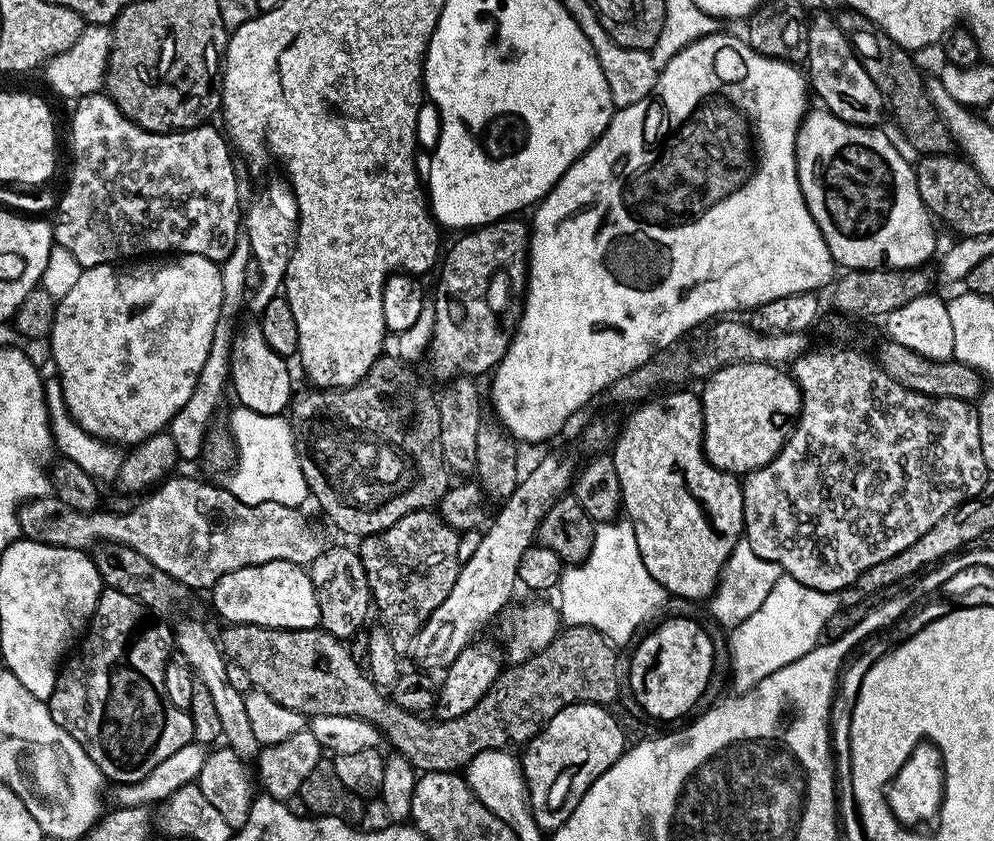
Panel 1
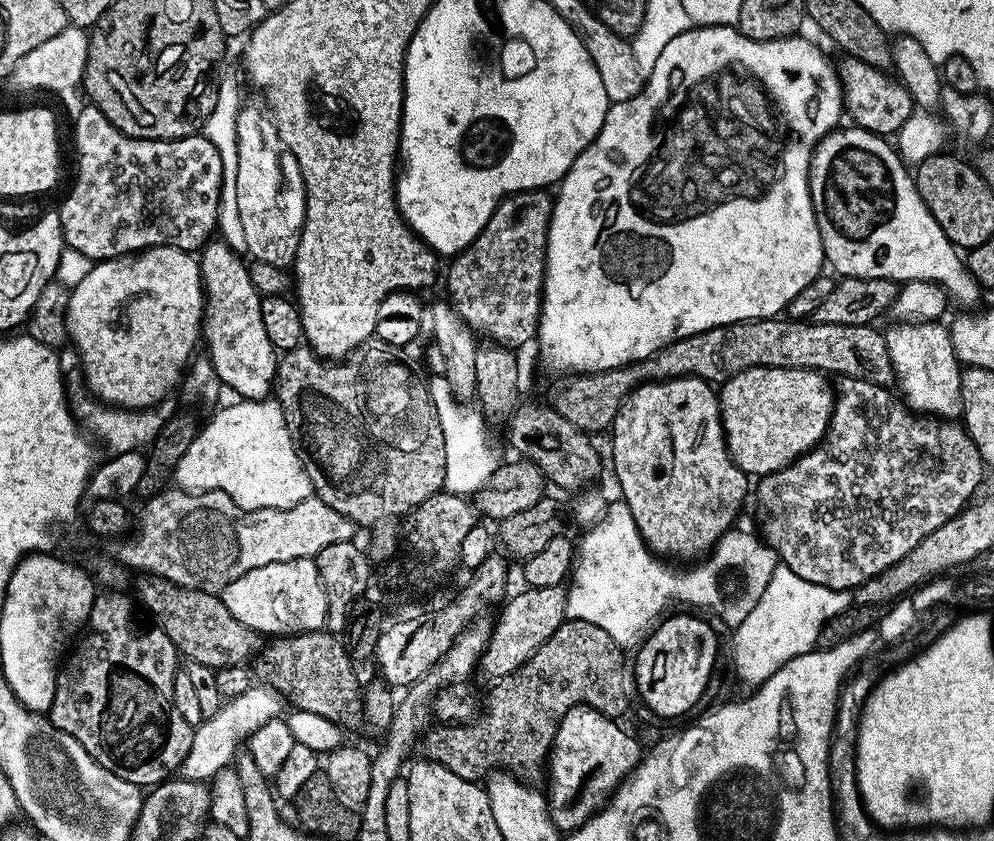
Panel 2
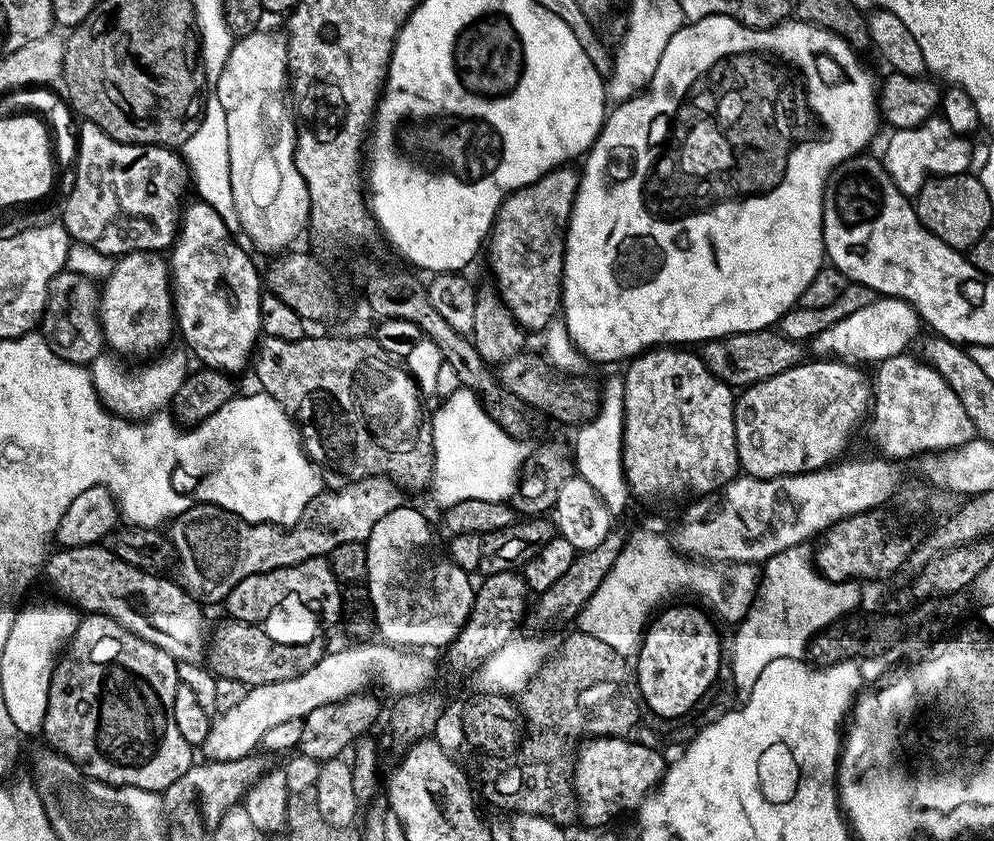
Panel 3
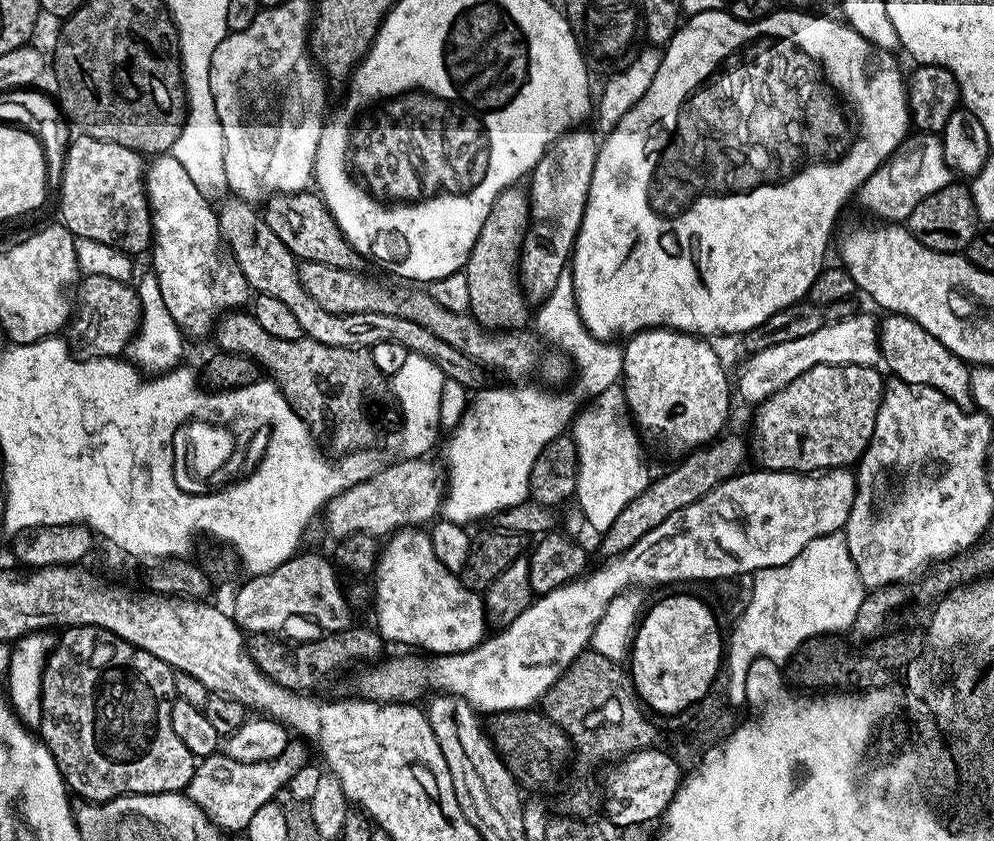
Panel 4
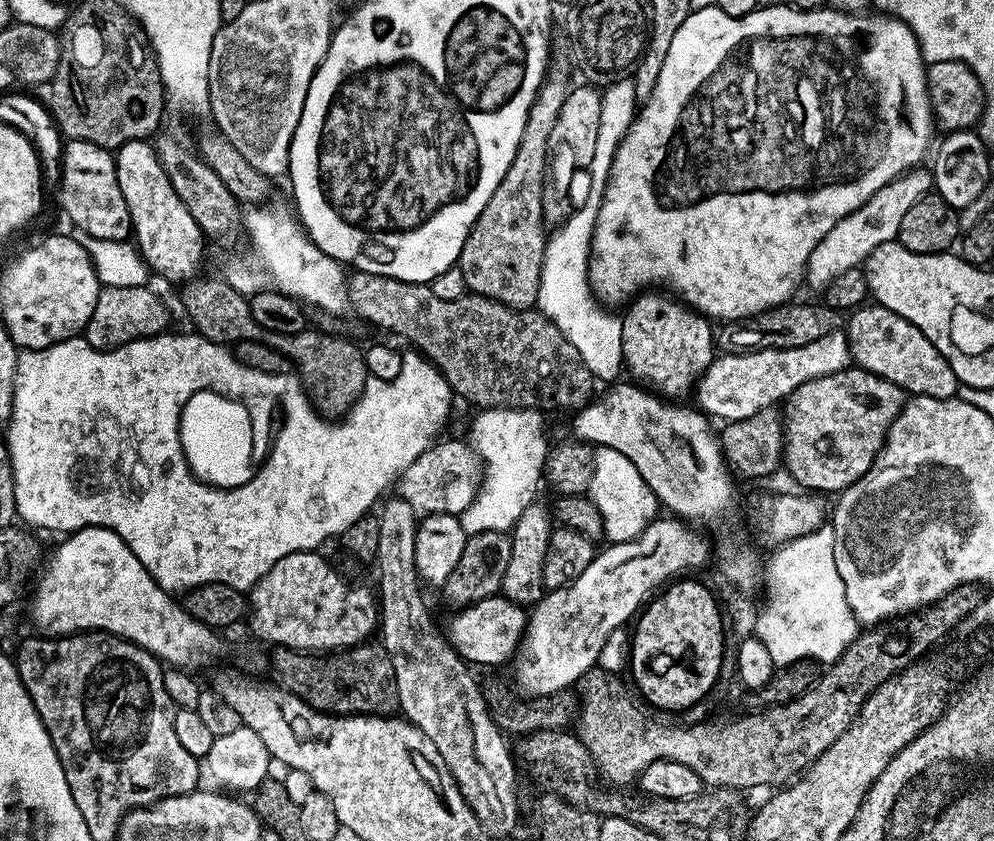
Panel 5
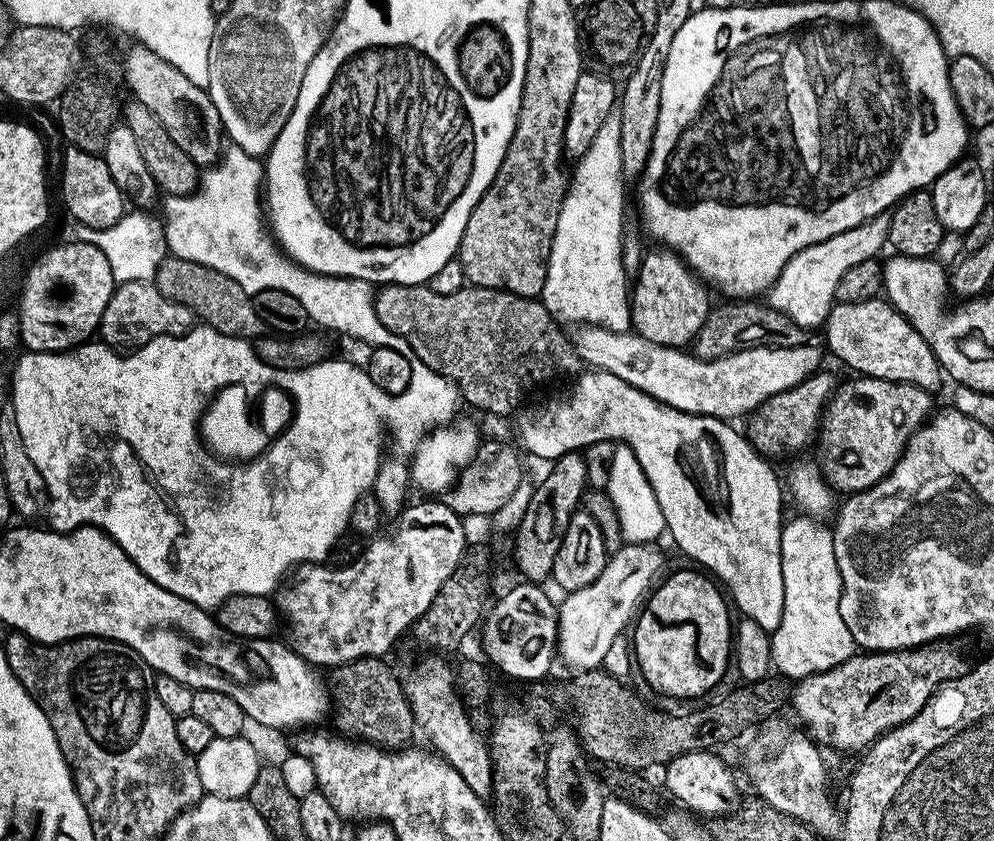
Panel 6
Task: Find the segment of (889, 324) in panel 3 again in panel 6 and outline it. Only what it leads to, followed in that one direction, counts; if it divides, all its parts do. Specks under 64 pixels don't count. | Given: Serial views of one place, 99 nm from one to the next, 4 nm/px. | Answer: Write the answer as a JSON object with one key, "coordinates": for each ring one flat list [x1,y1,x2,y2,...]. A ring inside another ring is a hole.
{"coordinates":[[580,326,575,329,576,337,571,337,572,347,576,349,576,352,580,355,581,361,589,369,599,370,601,372,609,372,614,374,618,378,622,378,622,382,626,382,630,386,634,386,638,390,642,390,648,396,653,396,659,404,665,404,671,408,677,408,683,412,689,412,692,416,717,416,720,420,731,421,732,416,741,416,741,418,747,417,749,414,756,411,762,402,766,402,774,394,784,392,788,388,793,388,795,384,801,384,807,376,811,376,813,372,817,371,821,367,820,364,820,352,815,348,811,342,805,342,794,346,793,348,774,348,771,346,749,346,741,348,739,352,729,352,726,356,719,356,717,360,702,360,695,354,689,354,687,351,678,348,667,348,662,346,658,342,650,342,646,338,637,336,635,331,629,330,626,332,615,332,614,330,606,330,605,328,597,328,595,326]]}

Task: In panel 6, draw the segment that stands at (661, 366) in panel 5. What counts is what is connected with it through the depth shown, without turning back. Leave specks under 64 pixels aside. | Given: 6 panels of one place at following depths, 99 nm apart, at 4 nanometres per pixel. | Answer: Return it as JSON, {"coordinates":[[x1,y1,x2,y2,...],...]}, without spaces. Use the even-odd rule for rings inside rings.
{"coordinates":[[663,246,649,247,640,263,639,272,635,273,634,287,630,292,631,327,637,336,650,342,683,349,695,341,708,311,714,306,713,301,708,301,707,291,709,289,704,281,679,254]]}

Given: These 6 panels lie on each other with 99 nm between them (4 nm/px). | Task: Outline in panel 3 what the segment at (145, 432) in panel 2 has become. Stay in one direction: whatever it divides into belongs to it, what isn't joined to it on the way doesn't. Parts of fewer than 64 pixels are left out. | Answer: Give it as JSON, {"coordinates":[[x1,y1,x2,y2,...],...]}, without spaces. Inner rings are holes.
{"coordinates":[[171,347,157,357,158,360,149,361,150,364,142,367,138,372,129,372,117,353,103,352,98,358,94,358,94,362,88,368,92,373,95,392,103,402,104,408,116,416,134,422,151,419,161,413,171,403,174,394,178,392,190,371,189,355,183,347,180,348]]}

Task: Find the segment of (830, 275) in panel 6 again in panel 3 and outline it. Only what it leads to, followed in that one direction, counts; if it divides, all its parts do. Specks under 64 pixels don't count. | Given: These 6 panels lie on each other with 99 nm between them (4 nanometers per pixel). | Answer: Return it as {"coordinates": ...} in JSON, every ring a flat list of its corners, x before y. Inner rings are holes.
{"coordinates":[[943,115,932,116,918,127,895,129,886,146,882,163,901,193,914,198,931,176,969,171,972,146,965,135,954,134]]}

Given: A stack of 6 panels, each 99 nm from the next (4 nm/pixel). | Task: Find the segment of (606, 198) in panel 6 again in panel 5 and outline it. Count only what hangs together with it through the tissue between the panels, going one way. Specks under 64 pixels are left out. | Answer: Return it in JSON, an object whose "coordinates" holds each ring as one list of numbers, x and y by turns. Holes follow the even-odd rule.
{"coordinates":[[625,78,607,85,603,89,601,96,603,102,601,121,598,124,597,145,594,146,594,156,591,158,591,164,586,169,588,175,590,175,588,192,581,206,579,203,579,206,569,213,567,219,553,231,555,233,553,235,551,233,545,241,542,279,538,286,536,308,546,318,550,318,550,322,554,322,558,326,558,330,562,330,562,334,566,334,566,338,570,338,570,342,574,342,574,346,578,346,578,354,582,354,586,366,590,366,593,377,597,381,612,379,612,381,615,381,617,379,615,376,619,374,620,368,622,372,625,367,624,351,622,350,622,319,619,315,611,316,608,313,611,311,605,305,599,303,594,293,592,293,590,278,588,277,588,260,592,257,593,232,597,224,597,216,601,208,601,200,604,197,605,186,608,184,609,170,613,164,614,154,638,113,635,81]]}

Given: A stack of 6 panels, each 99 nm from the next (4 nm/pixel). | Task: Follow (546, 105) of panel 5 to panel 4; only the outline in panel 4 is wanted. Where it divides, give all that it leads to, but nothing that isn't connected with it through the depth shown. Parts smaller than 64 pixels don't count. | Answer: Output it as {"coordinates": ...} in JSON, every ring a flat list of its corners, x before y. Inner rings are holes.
{"coordinates":[[513,186,502,190,494,198,494,206,490,206,490,214,486,214,486,222,482,222,482,230,478,230,478,238,470,250,468,260,464,263,463,272,466,274,466,282,470,282,470,306,468,312,483,328,490,328,493,332,510,332,513,330,524,330,530,324,530,301,524,294,524,287,520,284,520,247,524,241,524,235,528,229,528,194,523,187]]}

